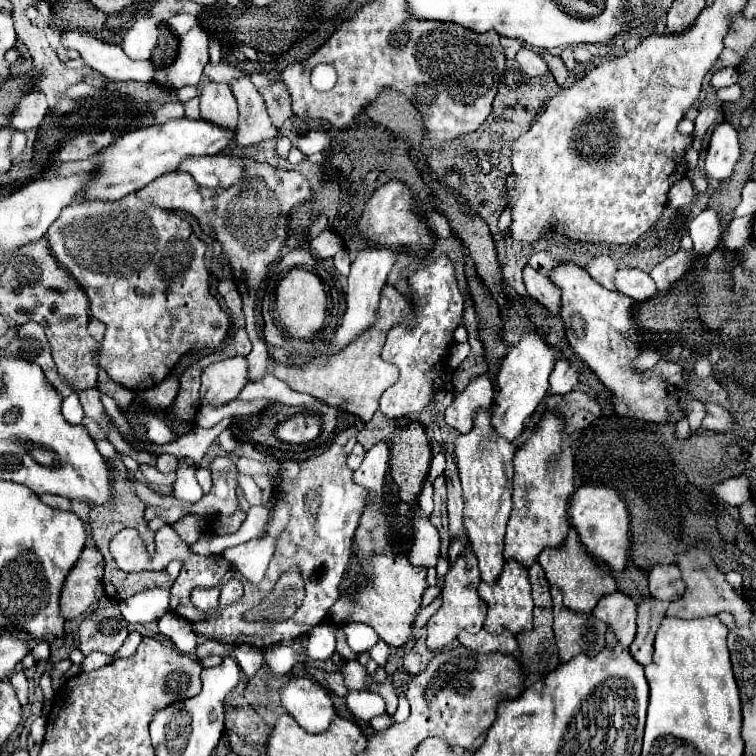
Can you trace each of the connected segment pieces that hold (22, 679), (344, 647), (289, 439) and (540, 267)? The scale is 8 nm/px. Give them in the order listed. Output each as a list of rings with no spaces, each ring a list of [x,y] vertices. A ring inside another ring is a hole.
[[[14,671],[14,673],[10,675],[10,683],[12,683],[14,691],[16,691],[18,701],[20,701],[22,705],[26,705],[26,703],[28,703],[28,689],[30,689],[30,683],[28,683],[26,675],[24,675],[22,671]]]
[[[338,627],[336,629],[336,651],[344,657],[344,659],[348,659],[348,661],[352,661],[352,659],[356,659],[358,655],[348,647],[348,643],[346,643],[346,635],[344,635],[344,631]]]
[[[294,415],[276,429],[276,435],[286,443],[308,443],[320,435],[320,417]]]
[[[540,251],[540,253],[534,253],[530,257],[530,267],[534,267],[536,271],[544,273],[544,275],[550,275],[550,271],[558,265],[558,261],[548,253],[548,251]]]

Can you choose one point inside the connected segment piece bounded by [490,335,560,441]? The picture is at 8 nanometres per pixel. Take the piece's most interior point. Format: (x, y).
(523, 377)

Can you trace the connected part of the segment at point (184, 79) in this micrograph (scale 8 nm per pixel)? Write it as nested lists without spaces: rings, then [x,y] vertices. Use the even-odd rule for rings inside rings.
[[[196,25],[190,29],[190,33],[180,37],[176,61],[168,69],[170,87],[178,89],[184,85],[198,85],[206,63],[208,63],[208,33],[200,25]]]

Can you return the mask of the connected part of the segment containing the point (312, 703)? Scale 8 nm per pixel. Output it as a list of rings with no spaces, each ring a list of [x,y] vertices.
[[[290,677],[280,689],[284,709],[308,733],[324,733],[336,719],[334,701],[328,691],[306,677]]]

